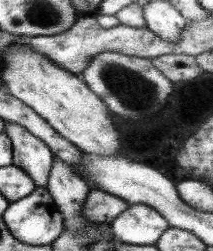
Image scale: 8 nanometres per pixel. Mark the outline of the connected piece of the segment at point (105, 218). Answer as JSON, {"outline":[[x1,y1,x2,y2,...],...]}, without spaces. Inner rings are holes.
{"outline":[[93,189,89,191,81,214,89,222,108,226,112,220,121,215,129,203,104,191]]}

